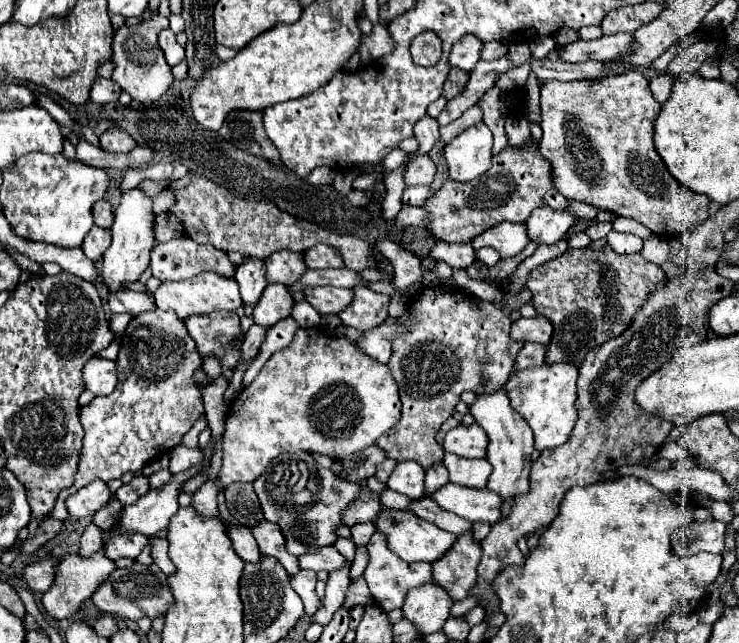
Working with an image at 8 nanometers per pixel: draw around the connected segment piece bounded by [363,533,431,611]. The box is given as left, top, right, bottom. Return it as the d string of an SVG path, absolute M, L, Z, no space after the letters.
M375 533L371 537L371 541L367 543L367 551L369 551L369 563L367 563L363 577L369 585L369 591L375 599L375 603L383 611L391 611L395 607L401 607L409 589L431 581L431 565L429 563L405 563L403 559L399 559L395 553L389 551L385 537L381 533Z

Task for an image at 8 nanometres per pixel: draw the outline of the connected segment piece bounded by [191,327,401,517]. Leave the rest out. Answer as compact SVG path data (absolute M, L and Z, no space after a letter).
M317 327L317 329L297 329L295 333L295 339L281 351L273 353L269 357L269 361L263 365L263 369L259 371L259 375L255 377L255 381L241 389L241 397L237 397L231 407L229 407L229 417L227 417L227 425L225 425L225 437L223 437L223 467L219 471L219 475L215 479L209 479L201 485L201 489L197 489L193 493L193 507L197 509L197 513L205 515L205 517L219 516L219 510L217 505L217 495L221 487L227 487L231 481L255 481L255 477L259 477L265 467L283 451L309 451L309 453L323 453L323 455L329 455L331 459L335 461L343 461L345 457L349 457L351 453L355 451L361 451L361 449L367 449L371 447L377 437L381 433L385 433L387 429L391 429L401 417L401 401L399 401L399 387L397 383L393 381L393 375L389 373L389 367L387 365L381 365L377 361L373 361L373 357L363 357L361 349L357 349L357 345L353 345L351 339L345 339L345 337L335 337L331 335L327 329L323 327Z

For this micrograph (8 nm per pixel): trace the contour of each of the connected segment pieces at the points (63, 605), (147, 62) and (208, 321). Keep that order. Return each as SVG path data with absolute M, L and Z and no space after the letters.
M101 547L91 557L81 557L77 553L63 557L61 565L57 565L57 577L53 581L55 585L43 595L45 611L53 619L69 619L71 615L77 613L79 605L93 595L93 589L97 589L97 585L101 585L101 581L105 581L105 577L109 577L109 573L113 573L113 567L115 567L115 561L105 557L105 547Z
M157 15L153 19L143 21L137 27L121 27L113 35L113 57L111 61L115 63L115 71L111 79L127 91L137 103L153 103L161 95L167 93L169 85L173 83L173 73L169 63L165 61L165 55L161 53L161 47L157 43L157 35L161 29L167 27L167 19Z
M219 311L209 315L193 315L185 319L191 339L197 343L201 359L215 355L221 367L233 369L241 361L241 323L237 313Z

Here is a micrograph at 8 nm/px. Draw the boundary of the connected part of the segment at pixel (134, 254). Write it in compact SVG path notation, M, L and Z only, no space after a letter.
M141 187L125 191L121 195L119 207L115 209L115 221L111 227L113 243L103 255L103 281L109 289L121 289L123 283L137 281L139 275L149 267L149 253L155 245L155 213L153 213L153 199L143 193Z

